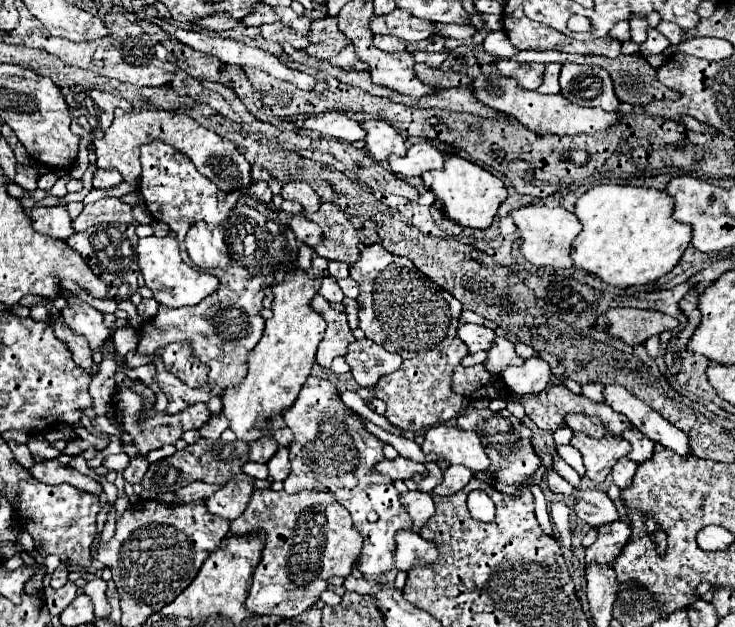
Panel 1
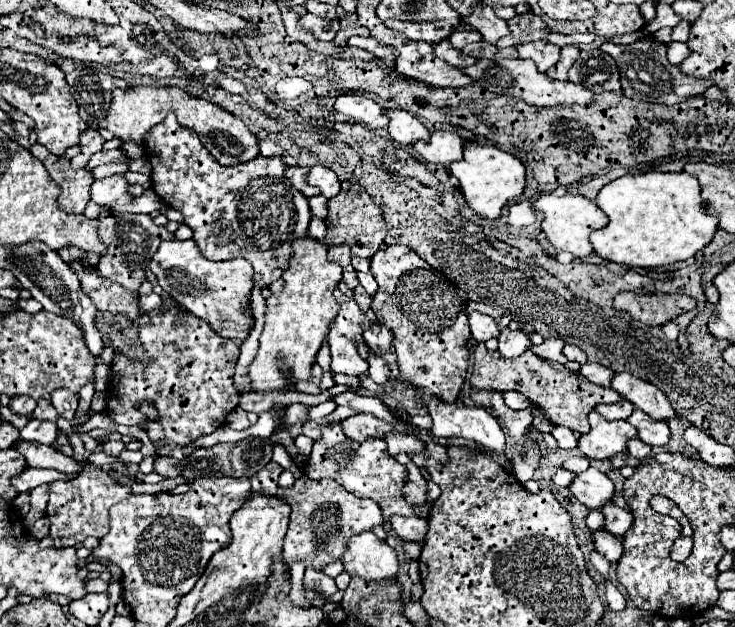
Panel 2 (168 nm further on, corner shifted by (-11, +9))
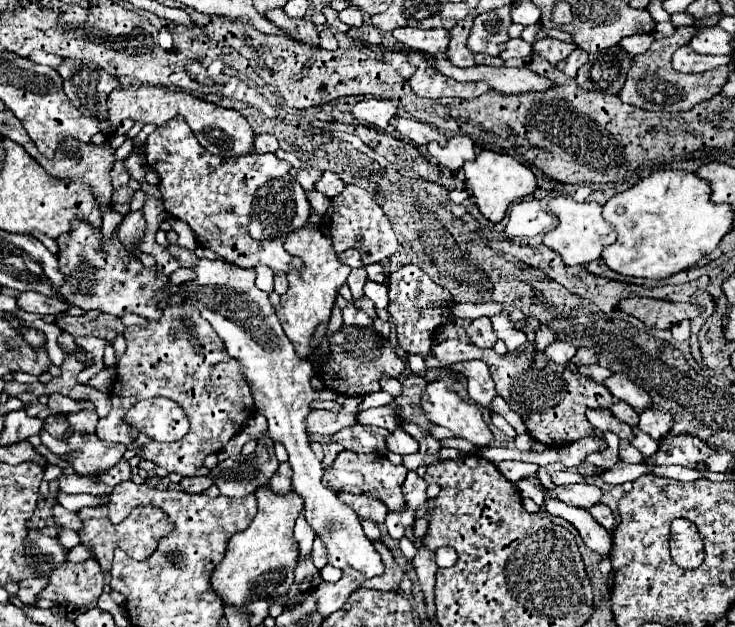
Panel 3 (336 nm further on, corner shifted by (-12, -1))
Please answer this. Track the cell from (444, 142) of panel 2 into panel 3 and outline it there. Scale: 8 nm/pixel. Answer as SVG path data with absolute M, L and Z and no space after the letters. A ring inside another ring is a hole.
M456 135L452 139L448 139L446 147L434 147L430 149L432 157L438 159L440 165L458 171L466 161L476 159L476 151L474 151L474 141L466 135Z

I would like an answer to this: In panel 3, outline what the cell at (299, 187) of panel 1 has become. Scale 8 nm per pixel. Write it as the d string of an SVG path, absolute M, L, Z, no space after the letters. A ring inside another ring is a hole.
M326 171L326 173L322 173L322 177L320 177L320 181L316 183L316 189L320 191L320 193L324 193L326 197L336 197L336 195L340 195L342 193L342 189L344 189L344 183L342 183L342 179L336 175L336 173L330 173L330 171Z

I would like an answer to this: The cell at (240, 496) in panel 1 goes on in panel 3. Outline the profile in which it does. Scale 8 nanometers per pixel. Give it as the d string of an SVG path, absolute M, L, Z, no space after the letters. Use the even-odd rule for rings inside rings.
M280 463L278 471L270 479L270 487L276 493L288 493L292 489L292 467L290 467L290 463Z

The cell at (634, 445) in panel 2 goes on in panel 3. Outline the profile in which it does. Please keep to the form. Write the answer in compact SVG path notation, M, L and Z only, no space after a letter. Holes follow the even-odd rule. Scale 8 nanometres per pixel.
M632 427L634 429L634 439L632 439L632 445L644 455L644 457L650 457L650 455L654 455L656 453L656 449L658 449L658 441L654 441L652 437L648 437L648 435L644 435L644 431L640 431L638 427Z

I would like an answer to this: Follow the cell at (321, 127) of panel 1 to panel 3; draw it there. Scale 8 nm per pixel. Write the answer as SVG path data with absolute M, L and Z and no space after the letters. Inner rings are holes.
M370 97L368 101L360 101L352 107L352 115L360 123L366 121L366 125L376 127L380 131L384 131L390 125L390 119L396 117L396 113L398 113L398 107L392 101L374 99L374 97Z

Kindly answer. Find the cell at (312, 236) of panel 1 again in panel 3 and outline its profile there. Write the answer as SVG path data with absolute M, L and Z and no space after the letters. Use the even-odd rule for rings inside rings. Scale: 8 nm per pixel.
M312 189L312 191L308 191L308 193L306 193L306 197L308 197L308 201L310 201L312 209L314 209L318 215L324 215L324 213L326 213L328 203L330 203L330 199L328 199L326 195L320 195L316 189Z

